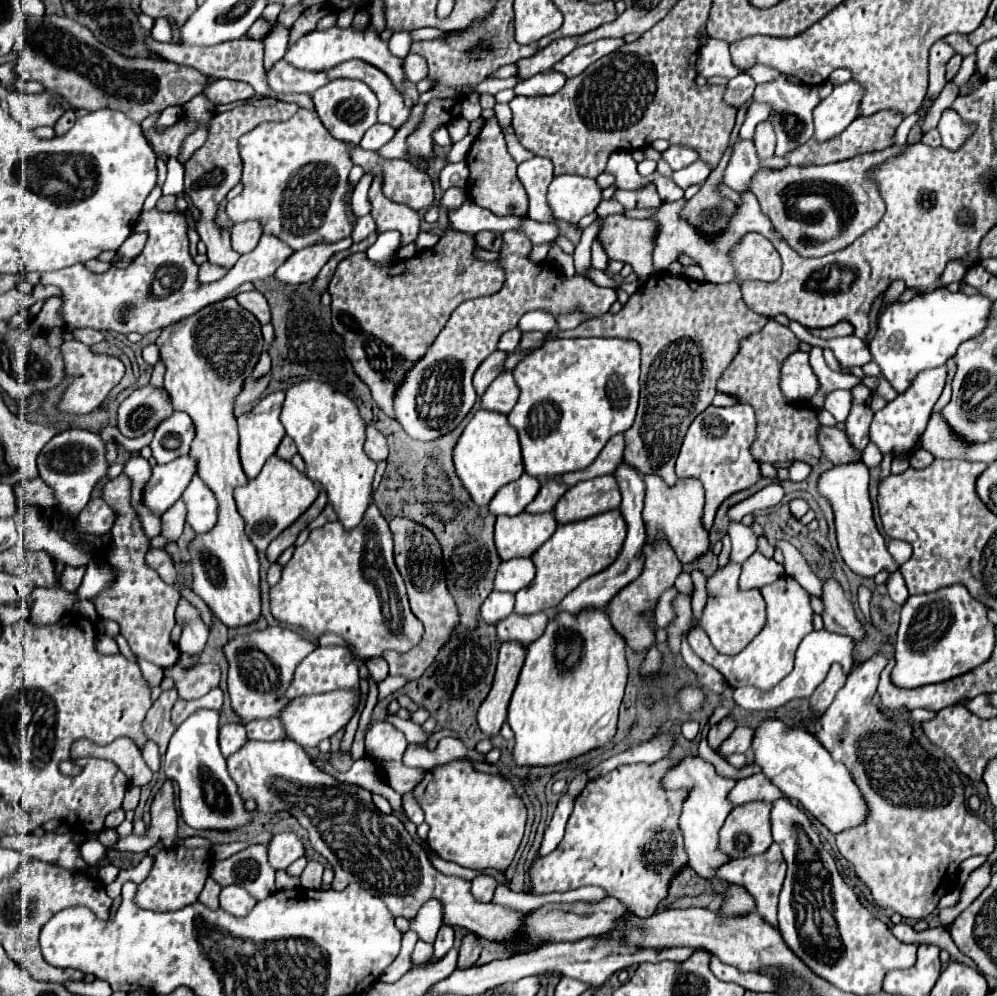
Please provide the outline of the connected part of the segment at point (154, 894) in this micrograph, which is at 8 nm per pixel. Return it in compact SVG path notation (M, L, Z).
M182 845L172 849L162 849L154 857L154 867L150 875L138 885L138 907L150 911L176 911L190 903L196 903L209 876L212 857L207 849L186 849Z

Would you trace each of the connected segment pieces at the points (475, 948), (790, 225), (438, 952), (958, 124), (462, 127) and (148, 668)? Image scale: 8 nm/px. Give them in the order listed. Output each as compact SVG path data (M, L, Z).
M466 935L462 945L460 945L460 957L458 957L458 967L468 969L476 963L482 947L476 943L476 935Z
M892 147L876 153L864 153L848 161L820 167L760 169L754 173L750 189L758 197L762 213L800 257L824 257L848 247L864 231L872 229L880 217L884 217L884 201L880 199L876 185L868 181L866 171L896 155L900 149L902 147Z
M442 925L438 931L438 937L434 941L434 955L430 957L430 961L444 957L448 953L448 949L452 949L452 943L454 943L454 929L450 925Z
M944 109L938 121L938 131L942 137L942 145L946 145L948 149L958 149L974 129L964 125L954 109Z
M458 117L456 121L452 121L452 125L450 125L450 135L452 135L452 139L454 139L454 141L464 139L464 137L468 135L468 127L470 127L470 123L468 123L464 117Z
M138 659L138 665L140 665L140 669L142 669L142 673L144 673L144 681L148 681L148 685L152 685L152 687L160 685L160 681L162 681L162 677L164 677L160 667L150 665L150 663L144 661L144 659Z

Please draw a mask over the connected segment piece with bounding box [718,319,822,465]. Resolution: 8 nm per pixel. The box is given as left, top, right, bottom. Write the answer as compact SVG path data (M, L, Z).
M770 319L762 331L750 337L750 341L742 341L740 353L718 381L718 391L736 395L740 403L750 403L756 411L756 441L750 445L756 461L784 463L790 459L800 459L808 465L816 465L822 455L816 443L816 431L820 423L816 421L814 413L806 407L798 409L798 405L788 403L778 387L780 365L796 349L798 337L788 327Z

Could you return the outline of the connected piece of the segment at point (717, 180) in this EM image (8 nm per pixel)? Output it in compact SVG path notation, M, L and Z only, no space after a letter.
M752 99L738 109L736 127L734 127L734 133L732 133L728 151L726 151L726 155L722 157L720 165L710 173L710 177L706 179L706 183L702 185L702 189L686 203L686 207L684 207L684 211L682 211L682 215L684 215L692 225L696 225L698 229L704 229L704 233L708 233L708 235L718 233L718 231L726 225L728 217L732 215L732 211L734 211L734 207L736 207L730 199L722 197L716 187L722 183L724 167L726 167L726 163L728 163L730 149L732 149L732 145L734 145L734 141L736 141L736 135L738 135L736 131L740 129L740 125L742 125L742 121L744 121L744 115L746 115L746 109L748 109L750 103L752 103Z

